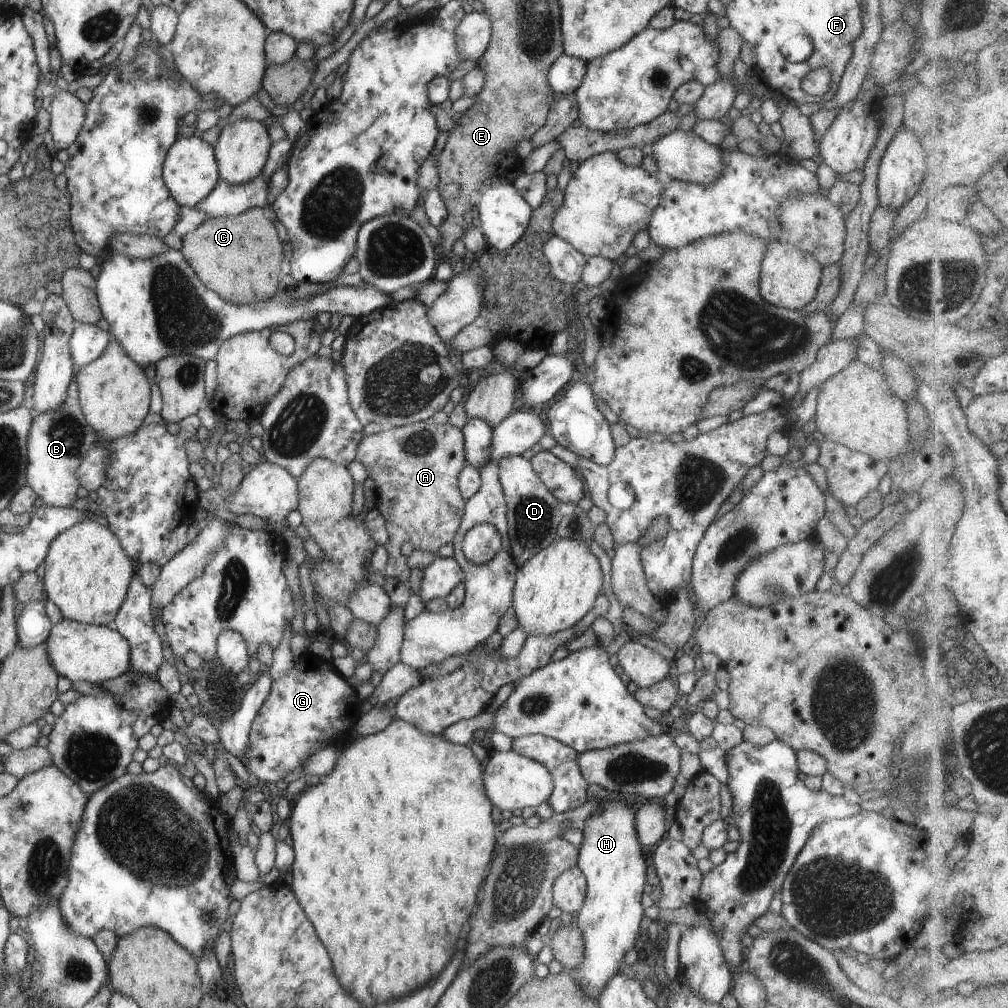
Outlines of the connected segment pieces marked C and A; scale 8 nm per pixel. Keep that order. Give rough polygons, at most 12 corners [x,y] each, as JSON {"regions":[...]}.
{"regions":[[[264,209],[209,217],[180,253],[225,302],[271,299],[285,272]],[[429,418],[364,435],[388,557],[436,552],[464,511],[462,429]]]}

